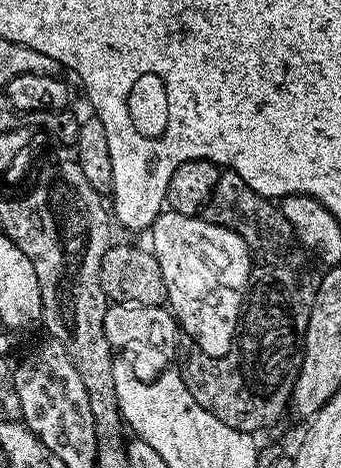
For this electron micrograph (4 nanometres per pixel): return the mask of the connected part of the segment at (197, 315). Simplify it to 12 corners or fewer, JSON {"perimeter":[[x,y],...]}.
{"perimeter":[[151,226],[168,308],[208,357],[231,351],[253,261],[235,231]]}

